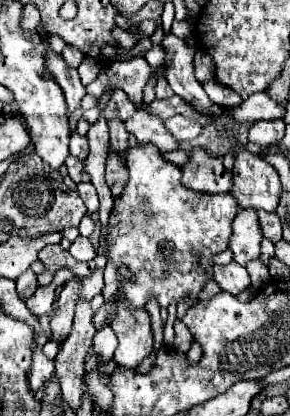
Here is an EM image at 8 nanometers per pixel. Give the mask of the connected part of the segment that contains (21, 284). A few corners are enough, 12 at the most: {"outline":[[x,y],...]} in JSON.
{"outline":[[31,269],[16,279],[16,291],[24,302],[38,286]]}

